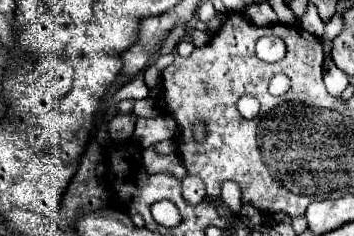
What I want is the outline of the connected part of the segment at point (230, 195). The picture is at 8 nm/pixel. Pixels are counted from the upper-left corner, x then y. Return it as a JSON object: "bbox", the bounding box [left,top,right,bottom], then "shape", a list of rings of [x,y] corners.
{"bbox":[221,181,241,213],"shape":[[[225,181],[221,187],[221,199],[224,204],[239,213],[241,210],[241,189],[235,181]]]}

